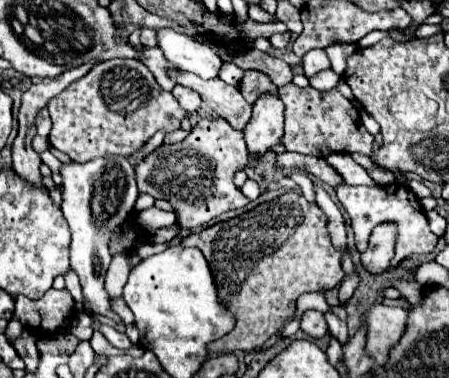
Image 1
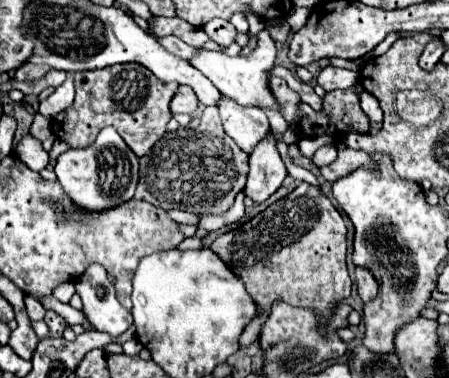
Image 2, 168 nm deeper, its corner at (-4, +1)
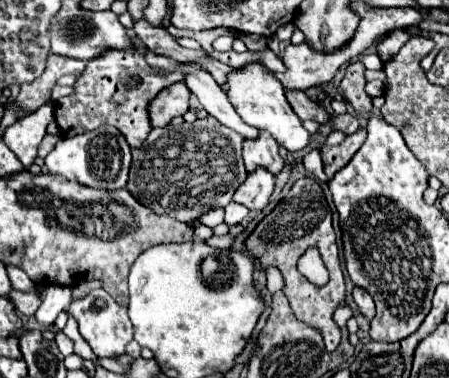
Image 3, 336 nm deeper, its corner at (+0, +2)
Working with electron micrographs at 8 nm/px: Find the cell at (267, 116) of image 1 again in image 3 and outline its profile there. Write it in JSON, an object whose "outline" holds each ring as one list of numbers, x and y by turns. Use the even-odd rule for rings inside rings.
{"outline":[[254,171,236,189,234,201,248,207,250,211,262,211,268,205,272,191,274,191,274,177,268,175,268,171]]}

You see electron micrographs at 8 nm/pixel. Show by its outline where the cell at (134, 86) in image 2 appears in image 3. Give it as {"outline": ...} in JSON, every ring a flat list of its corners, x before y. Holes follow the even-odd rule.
{"outline":[[130,31,132,47,134,51,104,51,96,59,88,61,84,73,76,81,76,93,62,97,54,103,56,111,56,123,62,131,64,137,84,133,84,131,94,131,96,127,102,125,112,125,116,127,128,141,130,147,140,147,144,139,150,133,150,123,148,123,148,103,172,81,184,81,184,73,180,69,174,69,172,73,162,75,158,69,150,67,144,59,146,47,140,43,140,39]]}

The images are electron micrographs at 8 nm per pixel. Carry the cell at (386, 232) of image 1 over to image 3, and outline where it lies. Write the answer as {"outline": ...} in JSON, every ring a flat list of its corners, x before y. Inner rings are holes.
{"outline":[[354,287,354,291,352,291,352,297,354,297,354,303,358,305,358,311,366,317,366,319,372,319,374,317,374,301,372,301,372,297,364,291,364,289,360,289,360,287]]}

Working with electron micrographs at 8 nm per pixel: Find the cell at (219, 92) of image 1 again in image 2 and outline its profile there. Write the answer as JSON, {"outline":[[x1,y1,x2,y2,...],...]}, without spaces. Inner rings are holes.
{"outline":[[220,96,218,110,222,118,222,126,226,134,244,150,252,152,252,148,270,132,270,124,266,114,254,106,240,106,232,102,228,96]]}

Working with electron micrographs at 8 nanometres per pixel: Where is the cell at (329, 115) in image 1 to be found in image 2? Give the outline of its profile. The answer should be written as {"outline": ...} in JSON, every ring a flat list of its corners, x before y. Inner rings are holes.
{"outline":[[354,90,326,92,322,110,316,112,308,104,298,104,304,118,298,122,300,136,330,136,336,144,348,134,370,134,370,120,360,108]]}

